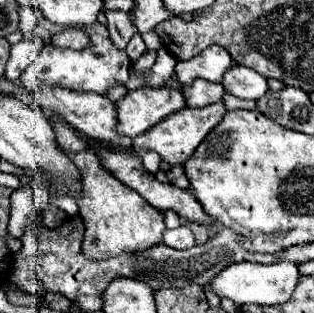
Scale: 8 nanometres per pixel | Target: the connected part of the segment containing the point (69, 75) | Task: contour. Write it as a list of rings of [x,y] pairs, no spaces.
[[[38,17],[34,35],[40,37],[44,41],[44,45],[42,45],[36,61],[31,63],[20,77],[21,83],[26,89],[32,91],[37,84],[44,83],[66,87],[70,91],[94,91],[94,93],[106,95],[112,87],[125,85],[129,80],[131,62],[128,55],[112,45],[112,41],[108,37],[108,29],[104,25],[94,23],[90,27],[82,27],[82,31],[88,33],[88,37],[90,37],[90,47],[80,49],[80,51],[54,47],[50,43],[50,37],[58,31],[60,31],[58,25],[52,25],[46,19]]]

